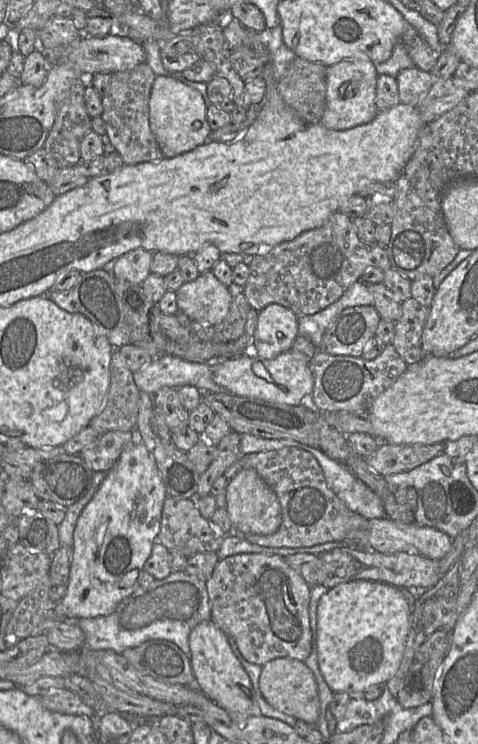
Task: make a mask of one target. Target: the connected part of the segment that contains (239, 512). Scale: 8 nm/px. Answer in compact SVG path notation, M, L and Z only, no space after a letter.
M243 468L229 481L226 487L226 501L226 511L233 529L239 534L270 535L281 525L281 505L277 495L252 468Z

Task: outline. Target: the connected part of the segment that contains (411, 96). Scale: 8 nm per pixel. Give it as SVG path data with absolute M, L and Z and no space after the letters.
M417 67L401 70L396 76L400 103L417 107L429 91L434 77Z

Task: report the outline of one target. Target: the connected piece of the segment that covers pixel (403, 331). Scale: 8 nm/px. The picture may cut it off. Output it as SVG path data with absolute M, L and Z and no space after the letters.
M412 297L401 304L401 316L394 323L391 344L408 366L426 357L422 350L421 337L428 314L429 308Z

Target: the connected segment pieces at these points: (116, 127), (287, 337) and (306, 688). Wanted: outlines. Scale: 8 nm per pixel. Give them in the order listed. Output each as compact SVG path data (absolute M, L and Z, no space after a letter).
M146 63L112 73L109 91L102 99L101 118L105 123L106 135L121 155L124 165L156 162L164 157L149 122L149 100L155 78L155 73Z
M269 304L258 312L251 351L258 358L273 359L291 350L298 336L297 316L280 304Z
M276 658L262 666L260 691L276 710L314 726L319 718L318 685L312 671L304 662L292 658Z

